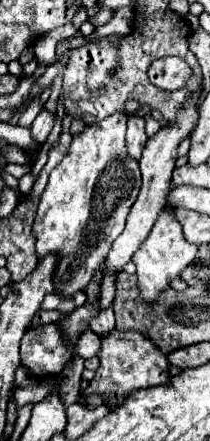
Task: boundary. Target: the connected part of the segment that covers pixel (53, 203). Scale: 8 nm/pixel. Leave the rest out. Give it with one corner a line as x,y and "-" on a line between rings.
112,114
100,124
86,126
84,132
72,138
64,160
50,172
50,180
40,196
32,224
38,260
42,260
46,254
58,256
54,270
56,292
44,298
40,304
42,310
72,312
76,306
74,294
88,286
96,268
112,250
112,242
124,230
126,216
142,184
138,162
126,152
126,120
126,114

